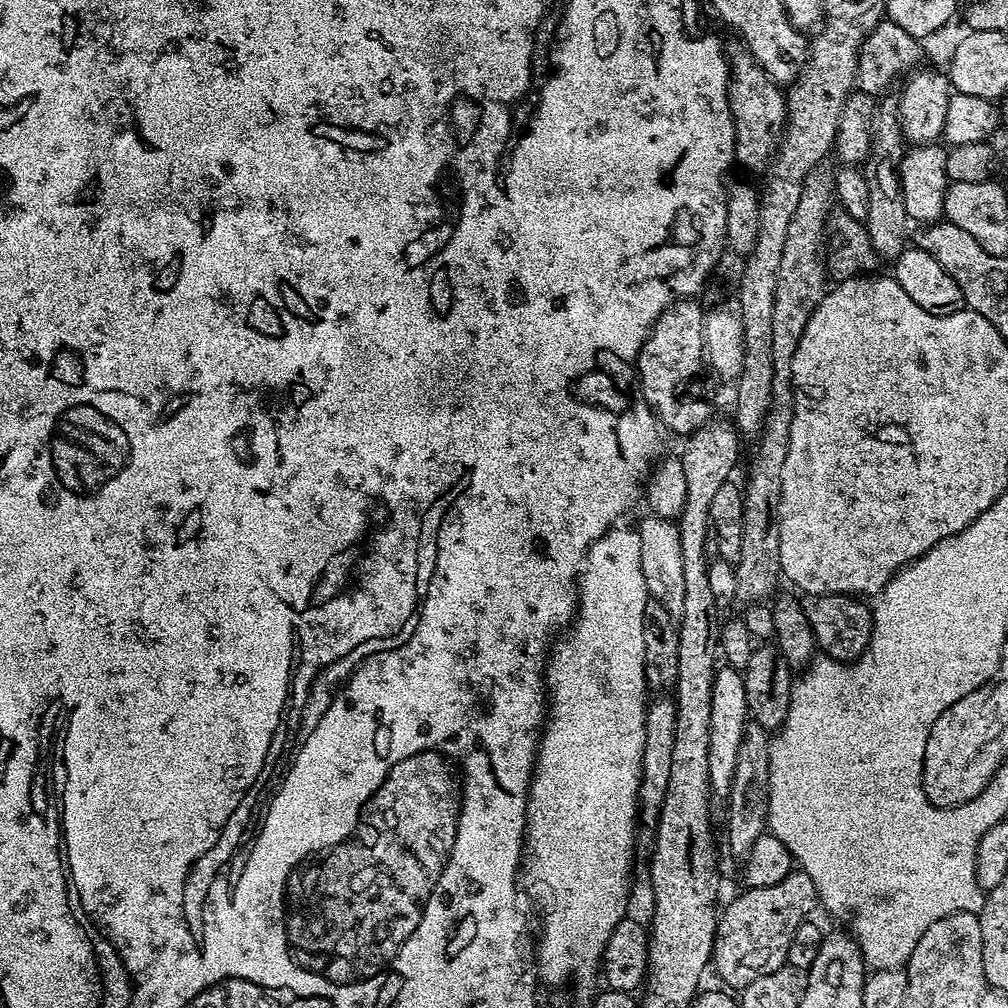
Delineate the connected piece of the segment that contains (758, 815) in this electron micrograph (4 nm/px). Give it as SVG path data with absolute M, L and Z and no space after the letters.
M744 725L742 746L738 750L738 766L734 766L734 782L726 797L728 803L728 848L743 858L766 830L768 819L768 742L770 736L762 725Z

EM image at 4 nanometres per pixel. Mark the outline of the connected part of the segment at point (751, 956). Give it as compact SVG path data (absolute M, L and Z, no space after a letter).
M793 870L774 886L749 888L741 893L725 908L723 905L719 913L710 961L711 967L716 967L716 972L724 983L721 985L732 990L742 990L750 982L762 978L762 974L774 974L774 970L785 967L794 930L798 930L798 926L818 908L814 882L810 882L808 875L799 870Z

